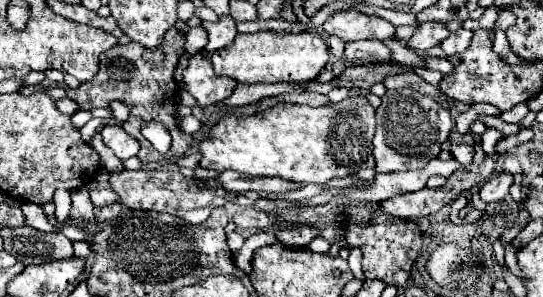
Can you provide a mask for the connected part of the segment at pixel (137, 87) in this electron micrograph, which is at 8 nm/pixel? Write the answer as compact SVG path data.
M171 28L167 34L165 34L165 40L163 40L163 46L159 46L159 50L147 50L145 46L139 46L137 42L131 42L127 46L113 46L111 50L103 52L103 58L101 58L101 68L99 72L95 74L95 78L91 82L83 82L79 88L71 89L62 83L62 88L66 90L67 96L71 100L75 100L79 104L81 110L93 110L93 108L109 108L109 102L111 100L121 100L129 106L131 110L131 116L129 120L125 122L125 132L137 140L141 140L141 128L151 122L151 120L157 120L161 122L173 142L171 142L171 148L167 154L159 154L149 142L139 142L141 144L141 150L139 150L139 160L145 162L145 164L153 164L153 162L159 162L159 160L171 160L171 158L177 158L177 154L183 154L193 136L189 134L183 134L179 128L177 128L177 120L175 120L175 104L177 104L177 86L175 86L175 80L173 80L173 70L177 66L177 60L179 56L183 54L183 46L185 46L185 38L179 30Z

